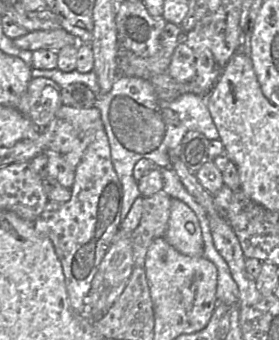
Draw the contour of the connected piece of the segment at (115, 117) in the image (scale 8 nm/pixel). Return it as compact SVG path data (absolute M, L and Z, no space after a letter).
M59 69L31 70L32 78L49 78L60 86L81 83L89 87L97 96L97 107L108 137L111 159L118 179L122 185L122 219L130 211L134 201L141 196L137 182L133 176L133 168L141 159L151 160L157 168L169 168L171 159L169 151L179 147L188 131L198 131L208 140L219 140L218 130L213 122L206 98L193 93L185 93L173 101L160 99L149 80L119 75L111 90L100 94L96 74L91 71L80 73L62 72Z

